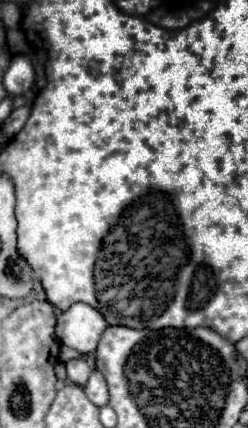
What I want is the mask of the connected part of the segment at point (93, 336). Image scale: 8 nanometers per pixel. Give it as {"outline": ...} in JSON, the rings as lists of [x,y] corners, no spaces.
{"outline":[[[75,303],[63,313],[63,329],[61,315],[57,317],[57,339],[61,345],[77,349],[81,355],[89,355],[97,349],[97,343],[107,329],[103,315],[89,307],[87,303]]]}

